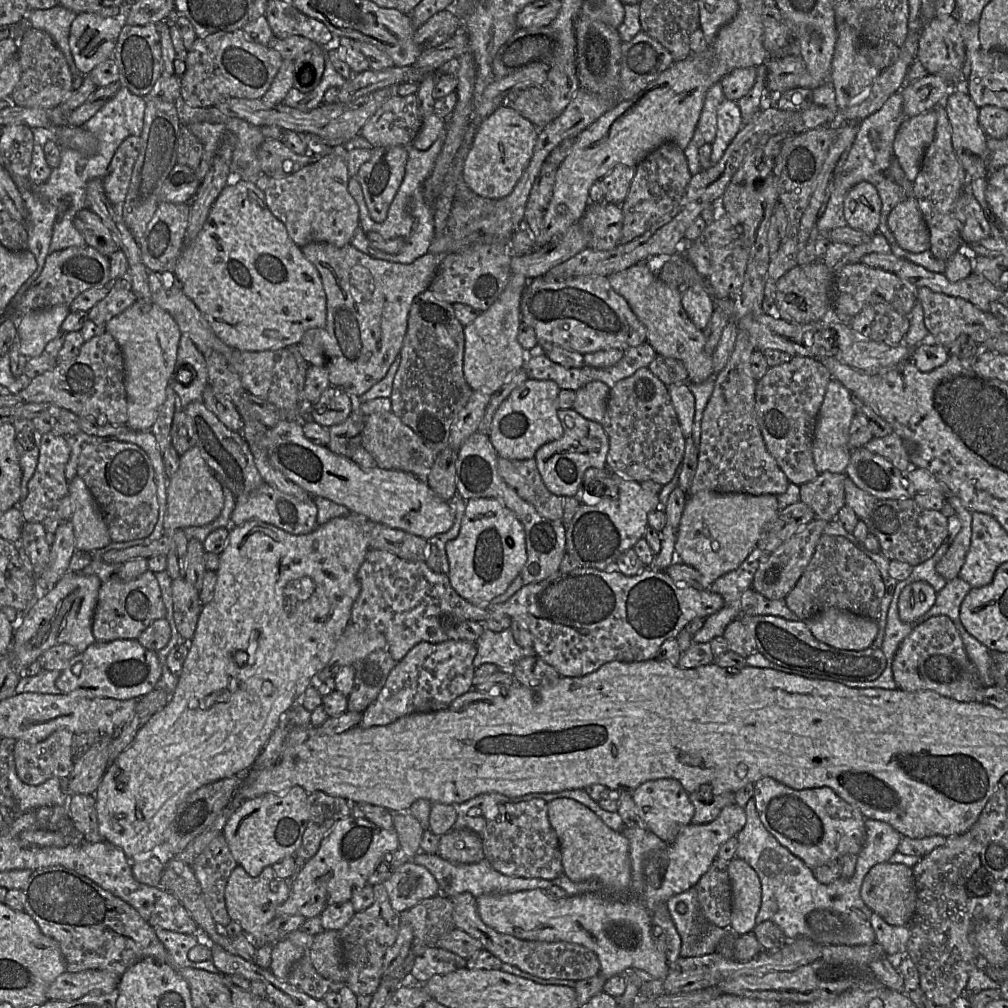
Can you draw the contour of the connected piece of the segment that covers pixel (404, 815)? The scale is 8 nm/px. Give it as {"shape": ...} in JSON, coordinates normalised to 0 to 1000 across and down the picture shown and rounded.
{"shape":[[[406,803],[387,805],[389,818],[392,823],[396,841],[406,850],[411,850],[417,843],[420,822],[415,813],[406,807]]]}

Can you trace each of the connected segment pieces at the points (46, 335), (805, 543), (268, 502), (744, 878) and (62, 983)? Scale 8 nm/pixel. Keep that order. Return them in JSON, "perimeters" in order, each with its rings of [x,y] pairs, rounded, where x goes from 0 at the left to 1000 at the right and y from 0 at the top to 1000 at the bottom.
{"perimeters":[[[[56,303],[19,314],[17,334],[20,349],[27,355],[40,353],[45,343],[57,333],[68,311],[68,304]]],[[[808,515],[790,528],[774,543],[765,548],[763,554],[751,564],[746,584],[763,595],[778,594],[788,583],[798,564],[805,556],[813,533],[821,517]]],[[[265,479],[248,488],[246,492],[233,495],[233,503],[228,516],[229,522],[238,521],[246,516],[258,516],[291,531],[309,529],[315,522],[314,503],[311,495],[298,496],[270,484]]],[[[736,852],[724,853],[721,862],[726,888],[724,922],[733,929],[750,919],[756,892],[755,875],[749,863]]],[[[104,962],[63,964],[47,981],[47,990],[72,993],[86,986],[107,986],[117,981],[120,968]]]]}

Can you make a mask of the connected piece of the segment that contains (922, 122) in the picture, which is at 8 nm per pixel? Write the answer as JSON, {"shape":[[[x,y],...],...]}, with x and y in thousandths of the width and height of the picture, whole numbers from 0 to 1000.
{"shape":[[[923,109],[898,117],[889,131],[887,153],[904,181],[909,178],[918,149],[927,138],[929,122],[930,112]]]}

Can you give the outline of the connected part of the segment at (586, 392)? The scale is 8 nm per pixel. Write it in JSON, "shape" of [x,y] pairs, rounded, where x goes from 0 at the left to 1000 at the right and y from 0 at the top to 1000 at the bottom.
{"shape":[[[594,377],[586,378],[570,388],[567,405],[576,413],[596,420],[602,407],[604,383]]]}

